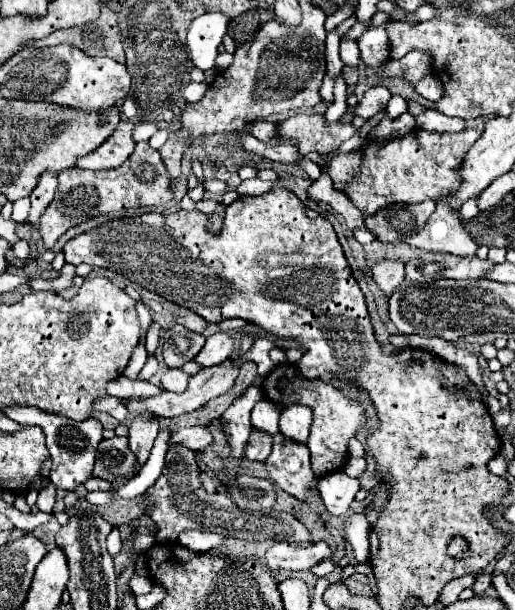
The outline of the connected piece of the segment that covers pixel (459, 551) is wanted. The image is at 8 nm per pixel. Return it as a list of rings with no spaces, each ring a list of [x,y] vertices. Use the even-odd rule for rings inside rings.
[[[455,536],[451,542],[449,542],[449,546],[447,546],[447,554],[449,556],[453,556],[453,558],[465,558],[467,554],[469,554],[469,548],[467,548],[467,542],[461,538],[461,536]]]

